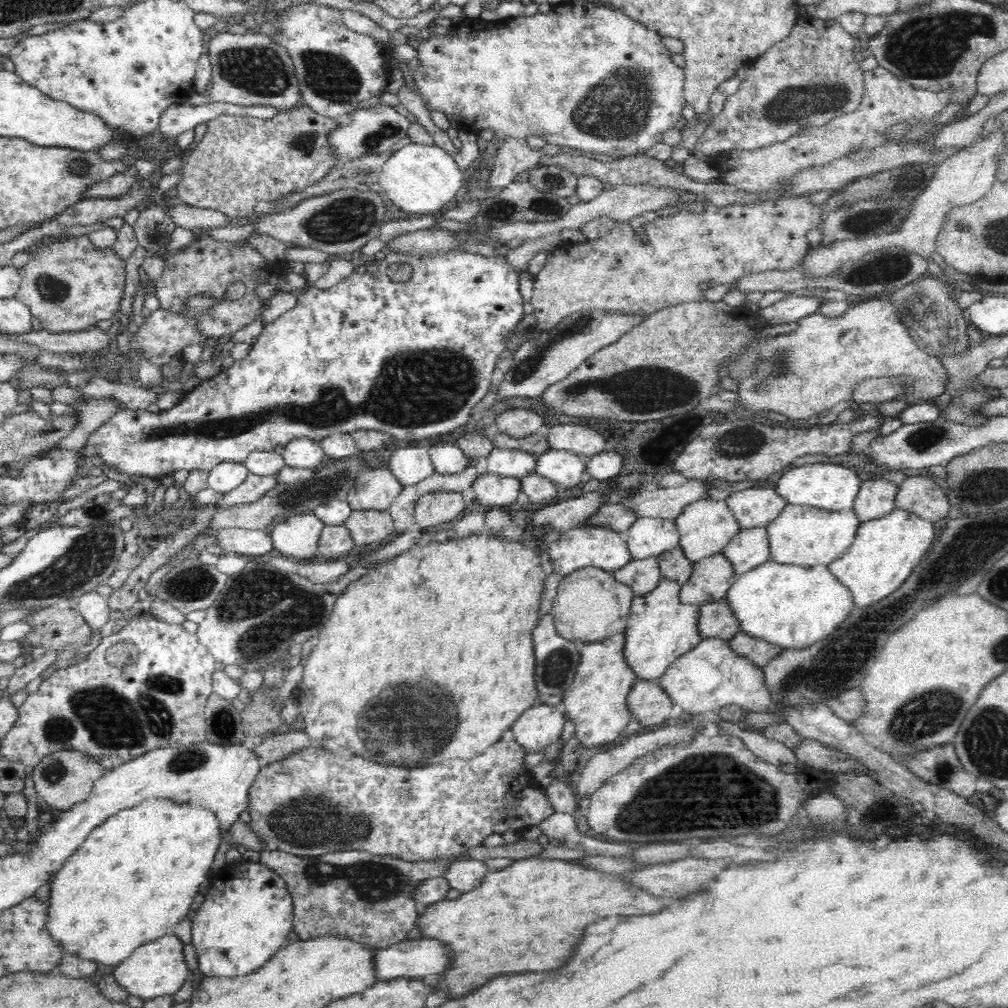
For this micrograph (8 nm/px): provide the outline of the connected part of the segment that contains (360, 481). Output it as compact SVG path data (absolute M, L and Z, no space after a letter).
M385 466L362 472L349 491L347 502L353 510L387 511L405 486Z

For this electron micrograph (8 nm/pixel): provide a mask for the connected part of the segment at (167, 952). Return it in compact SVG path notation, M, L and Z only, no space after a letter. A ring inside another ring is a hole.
M170 932L156 940L148 941L119 962L114 968L113 977L130 994L140 998L152 999L178 992L184 983L191 980L188 963L185 961L184 942Z

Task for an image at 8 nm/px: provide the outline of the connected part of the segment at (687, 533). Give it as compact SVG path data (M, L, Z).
M707 498L688 504L675 518L675 525L680 535L679 547L683 548L687 559L694 563L721 553L733 536L742 529L725 501L707 500Z

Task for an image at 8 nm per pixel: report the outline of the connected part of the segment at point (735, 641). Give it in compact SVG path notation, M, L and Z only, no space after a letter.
M738 631L729 641L729 647L732 652L745 656L756 666L763 667L772 660L777 654L780 654L784 648L777 644L770 644L765 640L754 638L745 632Z

